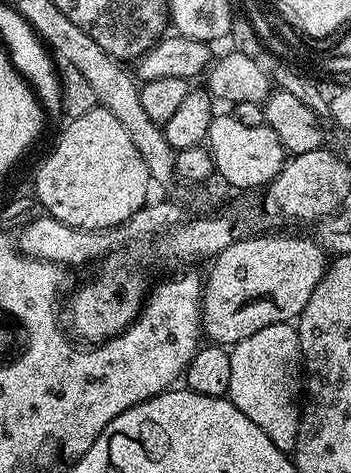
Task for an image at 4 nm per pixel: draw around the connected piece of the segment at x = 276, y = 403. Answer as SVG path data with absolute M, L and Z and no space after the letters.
M275 323L258 329L258 333L231 344L230 385L226 398L242 409L278 450L292 453L298 441L298 425L302 410L298 400L302 395L302 360L300 333L292 323Z

